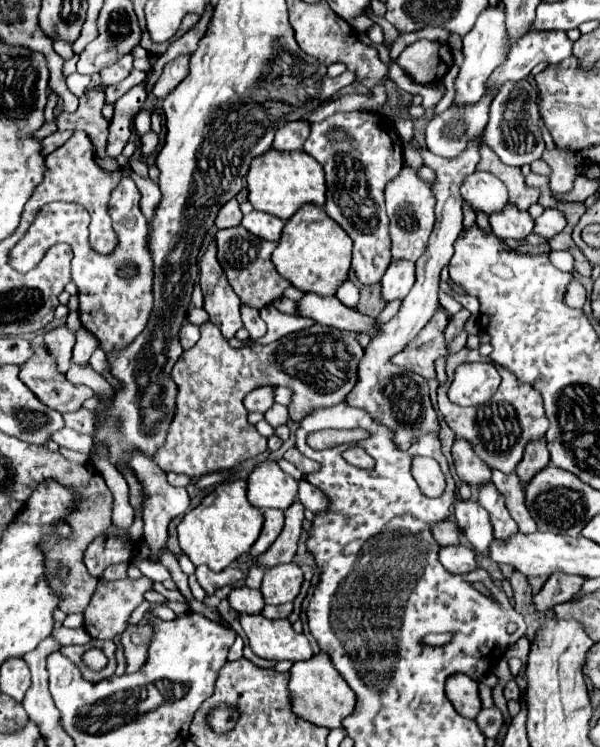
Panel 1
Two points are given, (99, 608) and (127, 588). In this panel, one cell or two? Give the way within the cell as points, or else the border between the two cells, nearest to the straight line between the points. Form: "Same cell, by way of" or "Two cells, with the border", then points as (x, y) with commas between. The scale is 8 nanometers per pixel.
Same cell, by way of (115, 599)

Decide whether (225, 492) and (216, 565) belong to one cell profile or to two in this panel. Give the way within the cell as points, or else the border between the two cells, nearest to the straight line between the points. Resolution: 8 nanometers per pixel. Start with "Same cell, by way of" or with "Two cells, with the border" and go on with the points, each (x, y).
Same cell, by way of (221, 539), (221, 564)

